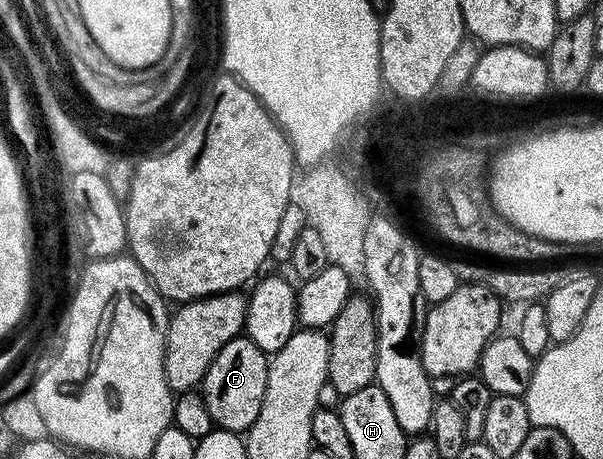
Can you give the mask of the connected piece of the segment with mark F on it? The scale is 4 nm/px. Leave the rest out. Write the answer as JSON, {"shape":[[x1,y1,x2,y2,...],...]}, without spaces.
{"shape":[[245,335,231,339,212,359,204,374,200,392,213,424,219,430,244,433,257,420,262,397,265,396,268,360,267,354]]}

